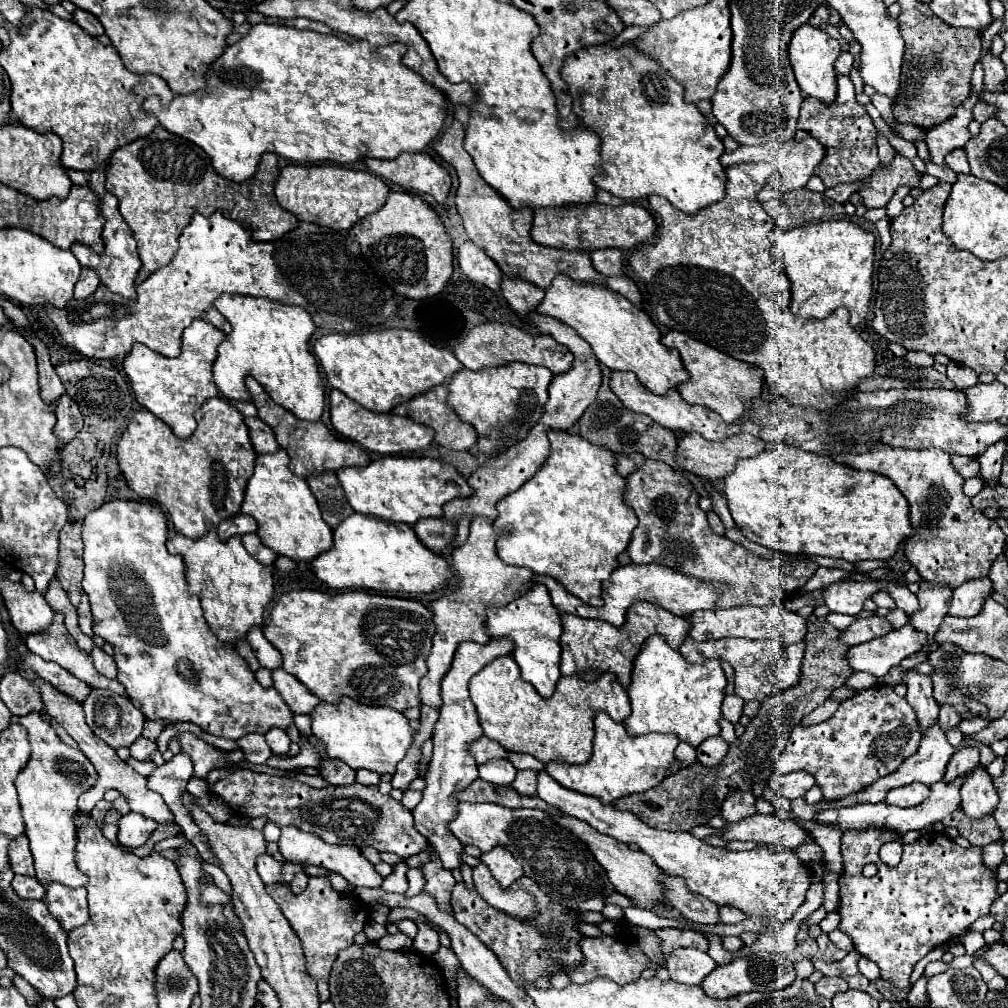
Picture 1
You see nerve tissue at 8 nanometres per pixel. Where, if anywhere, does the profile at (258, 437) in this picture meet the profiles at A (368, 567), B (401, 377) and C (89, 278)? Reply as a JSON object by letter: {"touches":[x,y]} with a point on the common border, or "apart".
{"A":"apart","B":"apart","C":"apart"}

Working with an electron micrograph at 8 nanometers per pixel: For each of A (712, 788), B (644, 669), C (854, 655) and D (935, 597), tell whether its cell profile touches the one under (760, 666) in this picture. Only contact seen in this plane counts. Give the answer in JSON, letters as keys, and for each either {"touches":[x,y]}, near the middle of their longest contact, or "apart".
{"A":{"touches":[799,680]},"B":{"touches":[696,663]},"C":"apart","D":"apart"}

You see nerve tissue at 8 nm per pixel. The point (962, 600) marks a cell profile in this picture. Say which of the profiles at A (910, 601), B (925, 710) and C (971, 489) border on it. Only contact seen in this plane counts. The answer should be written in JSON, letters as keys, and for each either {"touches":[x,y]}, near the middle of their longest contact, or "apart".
{"A":"apart","B":"apart","C":"apart"}

